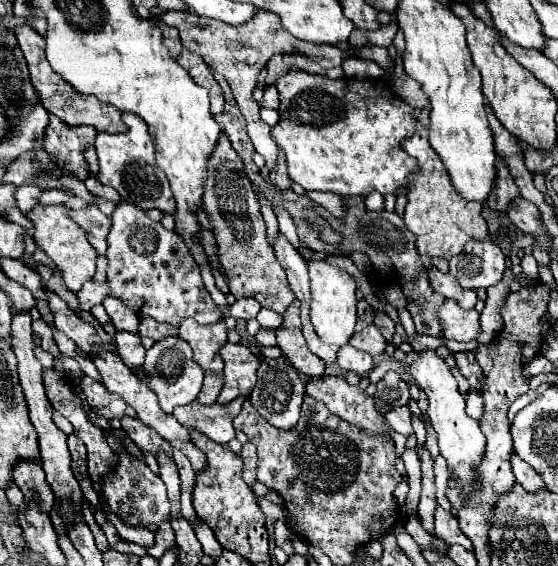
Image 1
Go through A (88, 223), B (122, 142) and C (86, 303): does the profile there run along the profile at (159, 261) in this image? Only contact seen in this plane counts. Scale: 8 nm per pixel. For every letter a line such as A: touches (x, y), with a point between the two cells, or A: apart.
A: touches (107, 234)
B: touches (134, 204)
C: touches (107, 288)

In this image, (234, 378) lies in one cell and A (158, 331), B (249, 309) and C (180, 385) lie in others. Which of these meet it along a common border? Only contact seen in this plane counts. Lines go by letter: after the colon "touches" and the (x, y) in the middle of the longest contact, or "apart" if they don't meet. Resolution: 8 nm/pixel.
A: apart
B: apart
C: apart

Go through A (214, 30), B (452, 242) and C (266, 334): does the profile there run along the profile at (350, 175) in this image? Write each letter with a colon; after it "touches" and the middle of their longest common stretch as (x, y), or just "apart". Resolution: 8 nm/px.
A: touches (273, 138)
B: touches (409, 154)
C: apart

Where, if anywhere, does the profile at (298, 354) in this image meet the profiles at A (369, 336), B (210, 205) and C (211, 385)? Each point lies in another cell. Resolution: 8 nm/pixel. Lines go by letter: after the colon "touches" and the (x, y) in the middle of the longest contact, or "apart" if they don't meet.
A: apart
B: touches (288, 305)
C: apart

